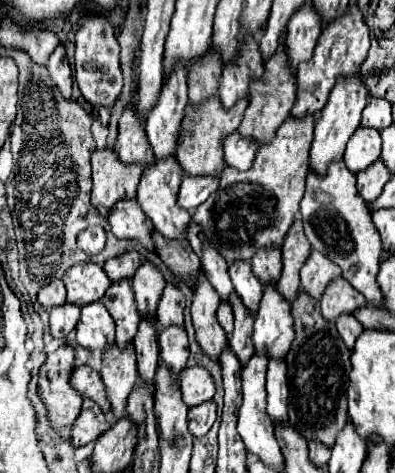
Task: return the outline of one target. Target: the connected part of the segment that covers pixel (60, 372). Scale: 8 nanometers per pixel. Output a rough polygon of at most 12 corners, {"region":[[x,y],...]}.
{"region":[[61,345],[39,371],[39,399],[63,435],[81,415],[69,385],[75,351]]}

